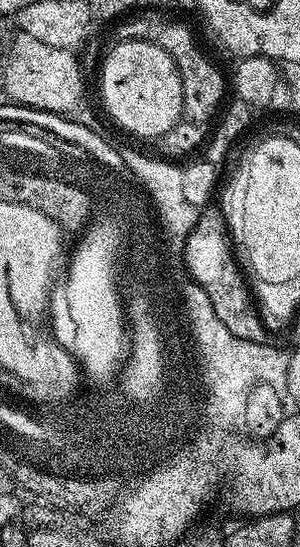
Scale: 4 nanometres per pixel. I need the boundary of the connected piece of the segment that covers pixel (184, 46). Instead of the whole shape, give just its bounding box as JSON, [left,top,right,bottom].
[115,16,229,120]

